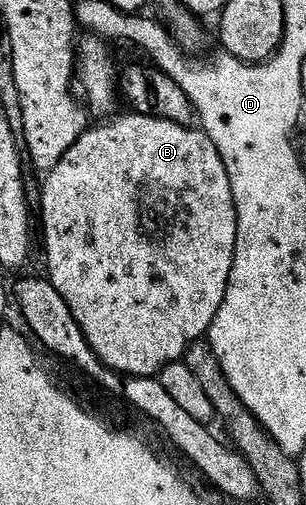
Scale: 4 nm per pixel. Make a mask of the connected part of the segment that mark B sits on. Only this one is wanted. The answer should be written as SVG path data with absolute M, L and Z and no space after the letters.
M134 111L128 114L128 117L116 116L106 123L99 123L103 125L96 129L88 128L73 143L72 149L61 159L59 165L46 174L47 182L43 185L43 241L47 244L45 273L69 305L69 310L80 324L89 347L100 357L102 364L122 374L124 378L158 378L162 369L186 358L187 348L193 342L206 338L213 319L217 319L217 311L221 311L237 247L237 207L233 203L229 171L225 171L225 163L217 147L213 147L202 128L178 125L163 117L143 116Z

